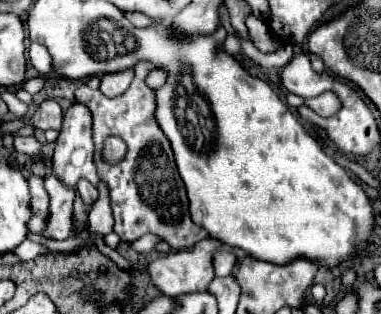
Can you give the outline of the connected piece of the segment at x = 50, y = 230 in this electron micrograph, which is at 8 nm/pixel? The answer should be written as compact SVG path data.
M53 174L45 178L45 190L49 194L49 216L45 224L45 238L65 240L73 234L73 200L75 190L67 190Z

